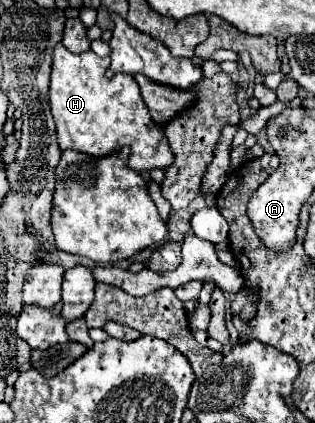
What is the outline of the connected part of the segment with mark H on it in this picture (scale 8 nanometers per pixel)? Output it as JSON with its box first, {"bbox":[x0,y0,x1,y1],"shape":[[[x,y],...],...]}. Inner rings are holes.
{"bbox":[50,43,174,173],"shape":[[[62,43],[54,49],[54,63],[52,63],[52,81],[50,81],[50,107],[56,121],[58,145],[62,151],[74,149],[92,157],[106,157],[122,147],[130,147],[130,167],[138,173],[152,171],[152,169],[166,169],[174,163],[174,155],[170,153],[170,145],[166,143],[166,135],[162,135],[160,127],[150,119],[146,105],[140,95],[140,87],[132,75],[116,75],[114,79],[106,79],[106,67],[110,65],[110,57],[98,57],[92,51],[82,55],[70,53]]]}

